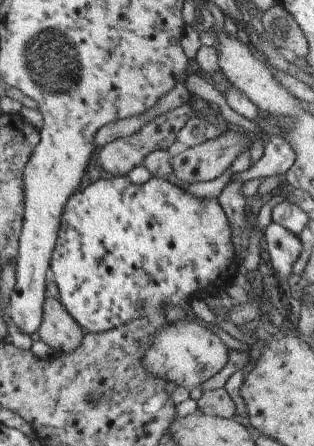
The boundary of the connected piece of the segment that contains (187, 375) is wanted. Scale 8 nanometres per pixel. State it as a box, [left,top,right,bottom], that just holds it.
[140,313,227,389]

